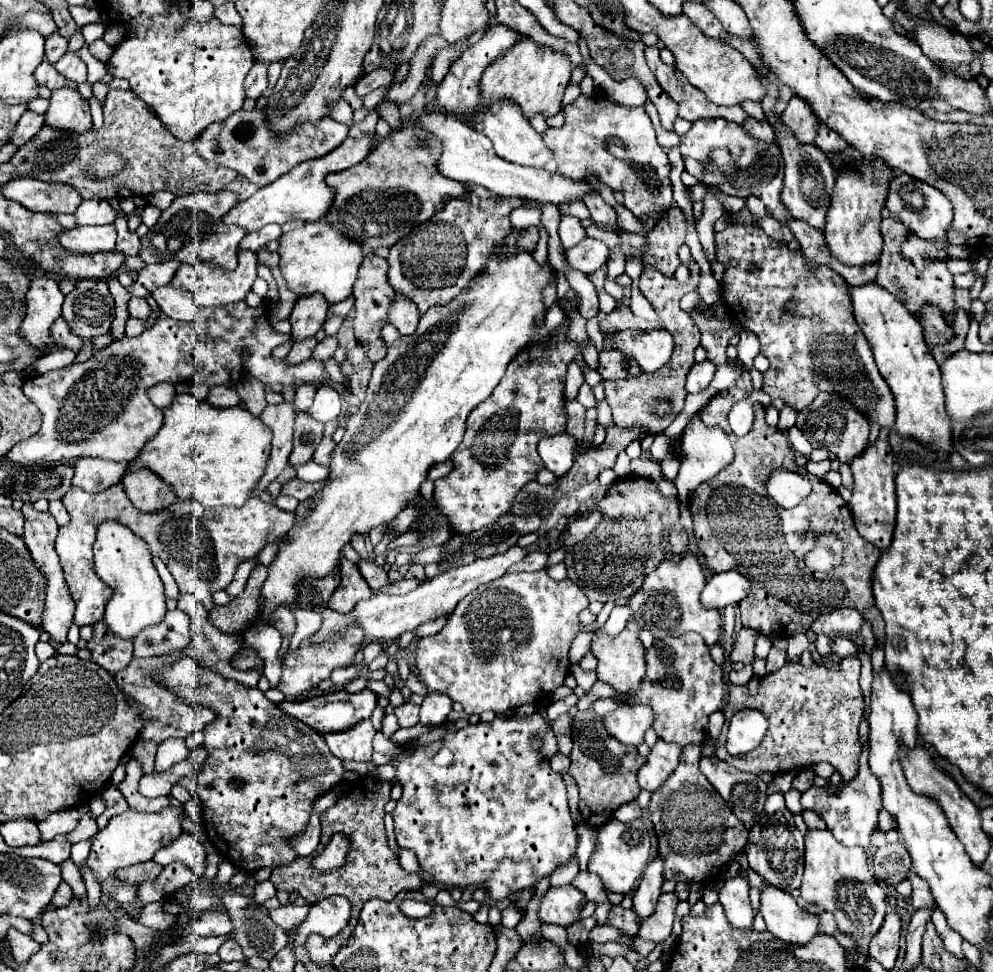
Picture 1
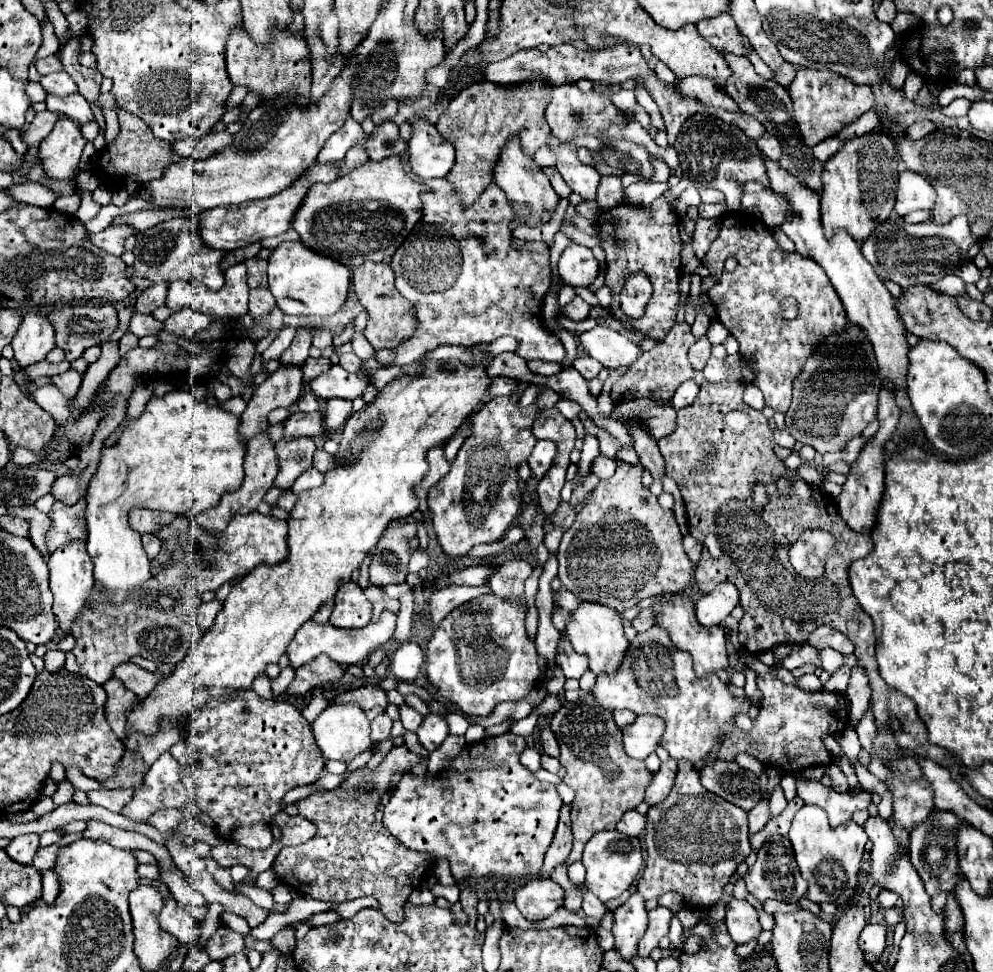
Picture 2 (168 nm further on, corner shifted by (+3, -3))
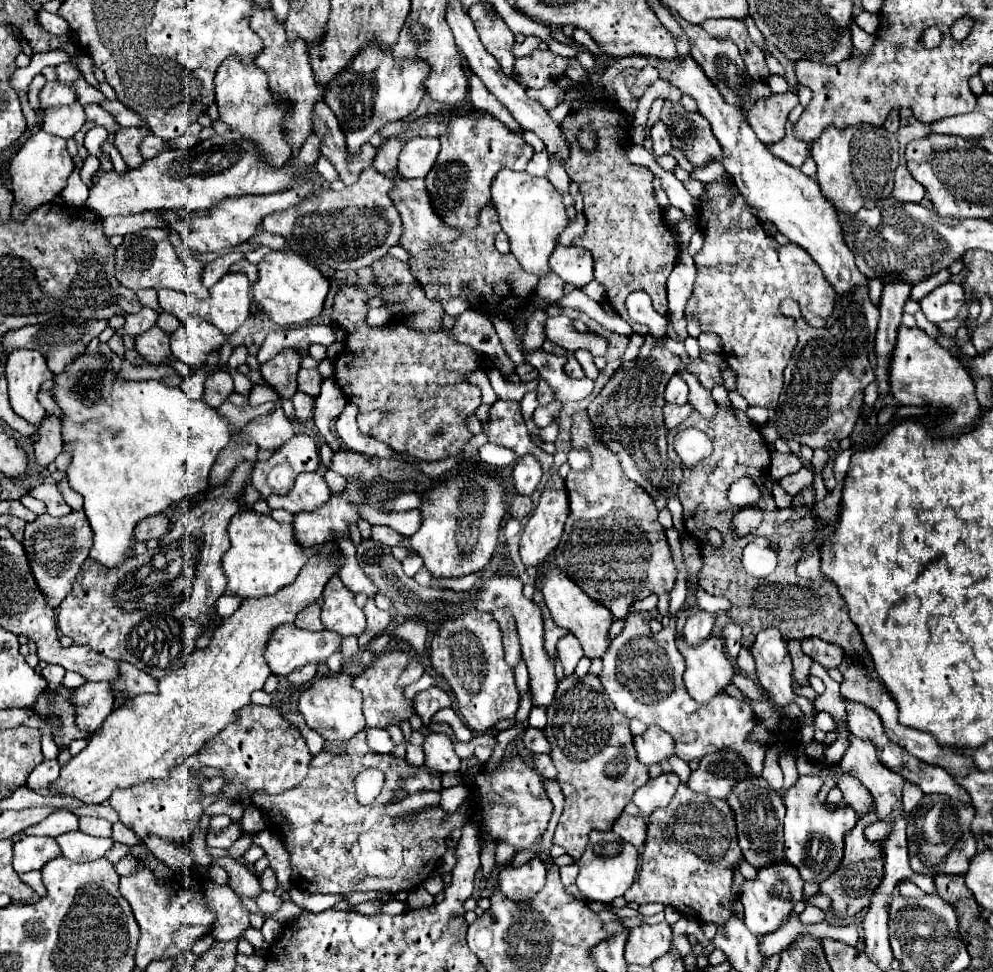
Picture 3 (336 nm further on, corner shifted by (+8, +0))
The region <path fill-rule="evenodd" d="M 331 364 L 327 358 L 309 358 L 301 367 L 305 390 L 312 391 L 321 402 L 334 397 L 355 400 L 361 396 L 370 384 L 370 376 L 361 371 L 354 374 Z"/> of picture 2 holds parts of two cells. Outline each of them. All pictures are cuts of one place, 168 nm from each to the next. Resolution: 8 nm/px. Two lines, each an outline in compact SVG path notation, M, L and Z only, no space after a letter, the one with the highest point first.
M309 358L301 367L302 383L312 383L314 378L319 377L324 372L328 372L332 368L331 364L331 360L327 358Z
M333 365L328 372L314 378L312 383L304 384L304 388L312 391L321 402L334 397L355 400L370 384L369 379L370 376L366 376L361 371L354 374L344 370L340 365Z

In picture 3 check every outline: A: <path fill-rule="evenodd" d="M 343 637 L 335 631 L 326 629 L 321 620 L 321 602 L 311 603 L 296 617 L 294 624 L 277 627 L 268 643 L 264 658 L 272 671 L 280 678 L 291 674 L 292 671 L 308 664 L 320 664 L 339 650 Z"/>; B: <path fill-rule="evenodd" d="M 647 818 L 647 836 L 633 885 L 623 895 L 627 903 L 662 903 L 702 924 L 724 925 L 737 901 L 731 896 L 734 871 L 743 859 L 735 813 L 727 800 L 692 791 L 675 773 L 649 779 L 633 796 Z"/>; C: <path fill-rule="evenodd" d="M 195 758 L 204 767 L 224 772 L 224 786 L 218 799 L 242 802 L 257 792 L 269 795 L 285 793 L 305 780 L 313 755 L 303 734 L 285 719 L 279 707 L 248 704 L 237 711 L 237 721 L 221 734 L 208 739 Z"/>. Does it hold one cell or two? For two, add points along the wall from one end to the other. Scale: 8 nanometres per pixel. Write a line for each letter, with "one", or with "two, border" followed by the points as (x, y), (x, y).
A: two, border (292, 624), (307, 630), (320, 630), (324, 628)
B: two, border (680, 782), (669, 802), (665, 806), (656, 808), (646, 817)
C: one

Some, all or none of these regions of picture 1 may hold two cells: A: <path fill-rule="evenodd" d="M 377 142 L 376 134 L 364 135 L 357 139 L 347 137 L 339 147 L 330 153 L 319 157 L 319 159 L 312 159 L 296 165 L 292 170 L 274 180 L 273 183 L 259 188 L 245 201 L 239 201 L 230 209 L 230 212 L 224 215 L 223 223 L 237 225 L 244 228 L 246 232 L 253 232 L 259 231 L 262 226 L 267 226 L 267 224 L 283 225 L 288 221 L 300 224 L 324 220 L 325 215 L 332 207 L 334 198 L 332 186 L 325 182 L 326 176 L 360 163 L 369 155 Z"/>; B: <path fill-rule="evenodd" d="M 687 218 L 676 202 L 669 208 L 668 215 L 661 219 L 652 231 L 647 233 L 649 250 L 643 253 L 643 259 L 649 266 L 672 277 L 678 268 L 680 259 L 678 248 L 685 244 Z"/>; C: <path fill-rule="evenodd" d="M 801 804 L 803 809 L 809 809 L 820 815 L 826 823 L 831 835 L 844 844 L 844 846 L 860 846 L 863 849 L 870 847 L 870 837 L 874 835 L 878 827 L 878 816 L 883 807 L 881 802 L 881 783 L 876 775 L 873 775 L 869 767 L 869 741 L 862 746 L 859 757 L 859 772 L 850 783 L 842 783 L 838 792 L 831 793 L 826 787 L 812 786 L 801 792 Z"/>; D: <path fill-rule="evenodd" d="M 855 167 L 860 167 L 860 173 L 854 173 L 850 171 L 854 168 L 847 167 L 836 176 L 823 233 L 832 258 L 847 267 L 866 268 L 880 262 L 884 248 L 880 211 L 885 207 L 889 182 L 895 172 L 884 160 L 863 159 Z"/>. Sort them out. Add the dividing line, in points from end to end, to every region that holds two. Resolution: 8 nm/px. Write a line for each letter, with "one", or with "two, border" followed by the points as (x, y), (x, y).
A: one
B: one
C: one
D: one

